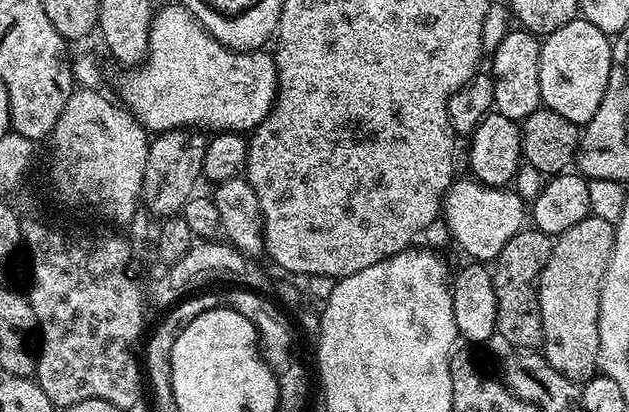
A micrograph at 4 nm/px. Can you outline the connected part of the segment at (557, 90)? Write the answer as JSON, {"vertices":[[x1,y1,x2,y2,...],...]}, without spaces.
{"vertices":[[583,18,567,22,567,26,559,26,559,30,541,40,539,86,542,105,563,114,563,118,579,126,588,124,603,102,603,94,611,78,612,61,613,45,599,26,591,26,591,22]]}

